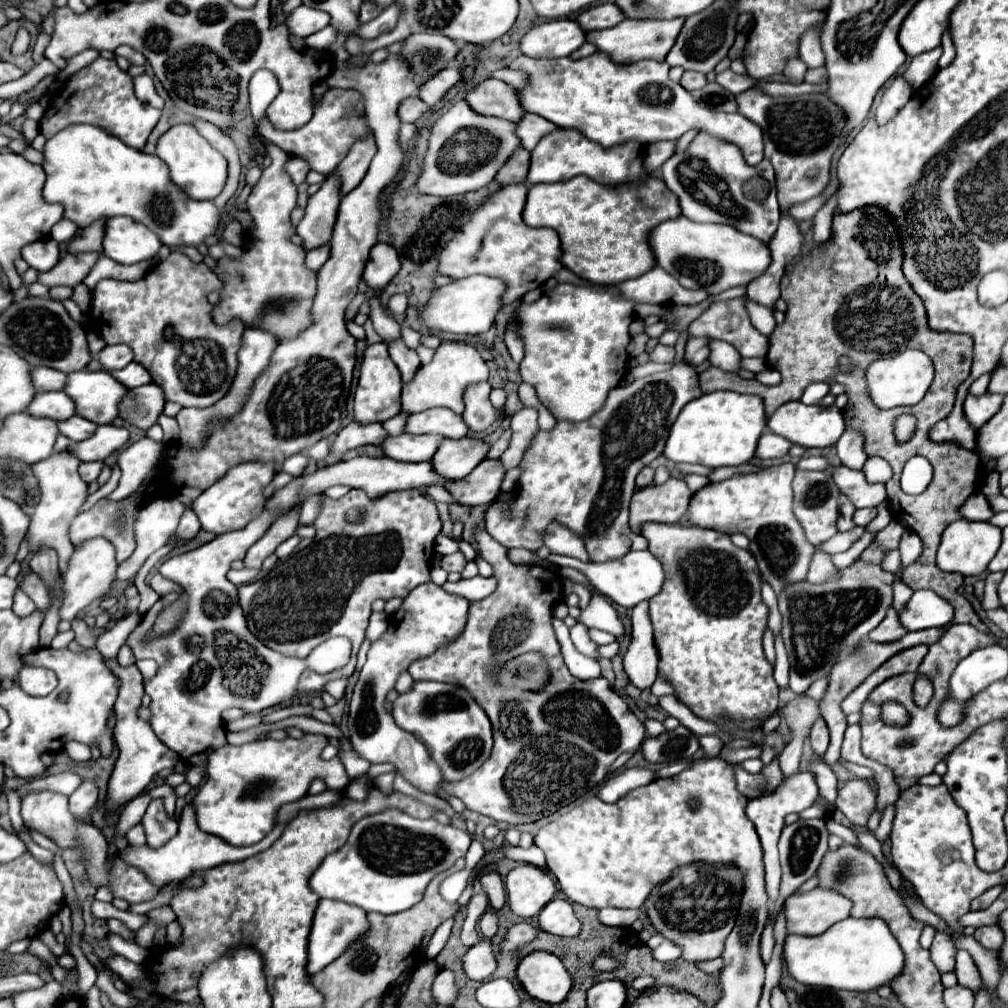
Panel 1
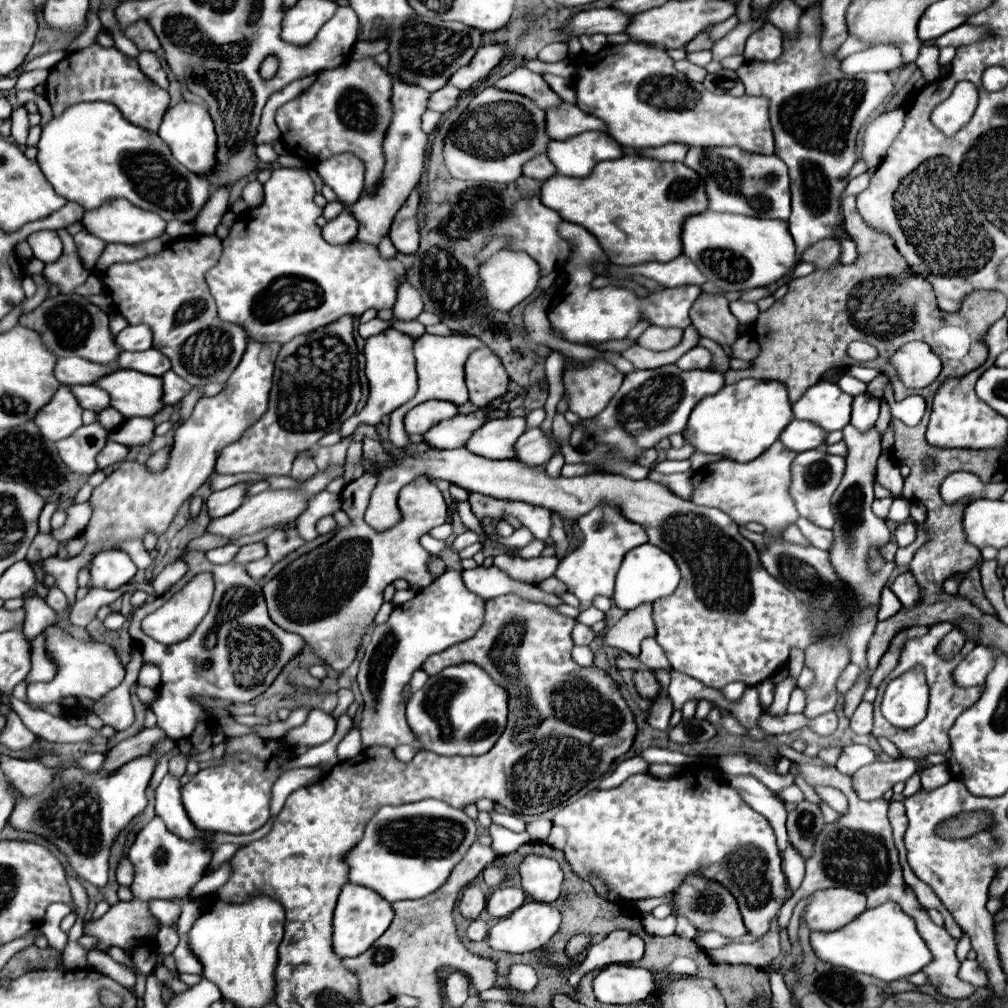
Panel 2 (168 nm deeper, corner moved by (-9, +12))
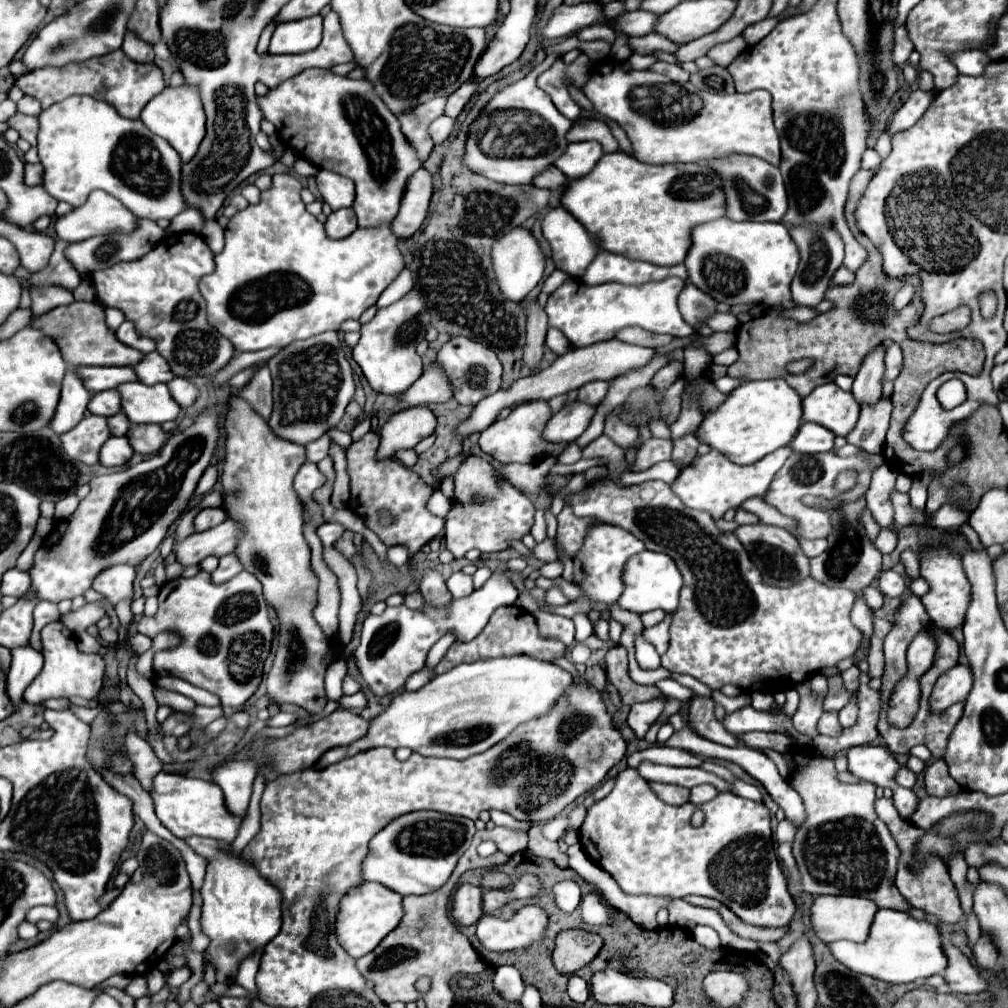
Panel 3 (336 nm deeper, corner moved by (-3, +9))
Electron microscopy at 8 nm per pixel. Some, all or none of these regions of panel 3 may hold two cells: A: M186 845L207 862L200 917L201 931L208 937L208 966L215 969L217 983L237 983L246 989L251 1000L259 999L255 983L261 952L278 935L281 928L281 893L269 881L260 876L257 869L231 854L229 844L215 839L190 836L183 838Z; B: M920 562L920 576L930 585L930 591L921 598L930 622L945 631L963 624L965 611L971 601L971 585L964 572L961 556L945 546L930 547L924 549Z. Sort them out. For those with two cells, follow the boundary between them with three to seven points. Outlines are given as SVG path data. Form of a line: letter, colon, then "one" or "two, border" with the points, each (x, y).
A: two, border (260, 952), (257, 951), (248, 956), (239, 965), (235, 981)
B: one

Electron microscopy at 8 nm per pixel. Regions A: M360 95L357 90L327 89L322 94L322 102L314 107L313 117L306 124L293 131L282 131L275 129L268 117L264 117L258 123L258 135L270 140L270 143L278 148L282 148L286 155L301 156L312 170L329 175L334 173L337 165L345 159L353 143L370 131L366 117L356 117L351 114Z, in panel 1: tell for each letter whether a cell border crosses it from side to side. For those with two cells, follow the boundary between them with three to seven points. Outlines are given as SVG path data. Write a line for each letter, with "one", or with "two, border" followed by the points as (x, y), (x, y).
A: one

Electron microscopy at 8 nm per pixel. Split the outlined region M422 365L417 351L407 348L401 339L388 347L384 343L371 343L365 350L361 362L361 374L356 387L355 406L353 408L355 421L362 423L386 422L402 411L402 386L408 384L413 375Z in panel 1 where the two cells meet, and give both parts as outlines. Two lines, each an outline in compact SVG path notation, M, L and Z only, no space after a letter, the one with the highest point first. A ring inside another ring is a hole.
M402 339L391 343L388 346L388 351L391 360L399 369L402 383L408 384L408 381L413 378L415 372L419 369L419 365L422 365L417 351L407 348Z
M371 343L365 350L361 362L361 374L356 387L355 406L353 408L355 421L362 423L386 422L402 411L402 378L399 369L391 360L388 347L384 343Z

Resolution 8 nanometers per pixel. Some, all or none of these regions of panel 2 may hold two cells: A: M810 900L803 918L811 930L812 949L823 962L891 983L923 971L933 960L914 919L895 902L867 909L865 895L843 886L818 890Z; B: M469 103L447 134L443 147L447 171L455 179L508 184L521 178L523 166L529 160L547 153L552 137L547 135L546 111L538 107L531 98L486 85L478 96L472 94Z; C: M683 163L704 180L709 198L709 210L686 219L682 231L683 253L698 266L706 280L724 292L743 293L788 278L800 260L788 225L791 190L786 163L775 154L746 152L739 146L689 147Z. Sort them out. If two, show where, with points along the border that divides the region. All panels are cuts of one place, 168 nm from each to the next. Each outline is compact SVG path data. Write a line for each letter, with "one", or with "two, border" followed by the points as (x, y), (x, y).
A: two, border (867, 909), (837, 930), (811, 931)
B: one
C: two, border (709, 209), (718, 212), (738, 213), (762, 218), (778, 218), (787, 221)

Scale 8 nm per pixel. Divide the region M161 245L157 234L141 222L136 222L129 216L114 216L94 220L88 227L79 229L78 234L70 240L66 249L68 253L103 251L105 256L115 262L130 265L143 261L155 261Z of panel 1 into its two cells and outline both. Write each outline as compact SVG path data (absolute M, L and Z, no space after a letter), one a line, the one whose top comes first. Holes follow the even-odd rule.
M129 216L109 217L105 225L102 251L119 264L155 261L161 245L155 232Z
M109 217L97 219L88 227L78 230L78 234L70 240L66 248L68 253L78 252L101 252L103 237L105 236L105 225Z

